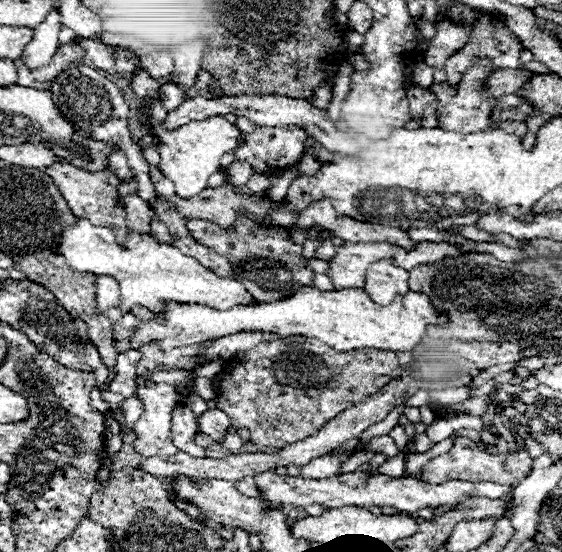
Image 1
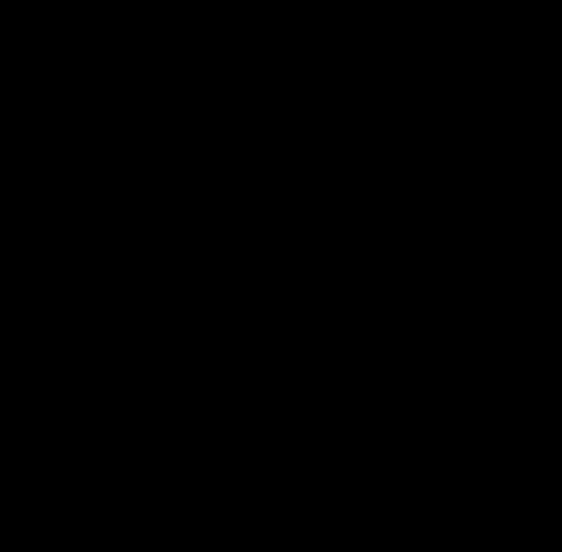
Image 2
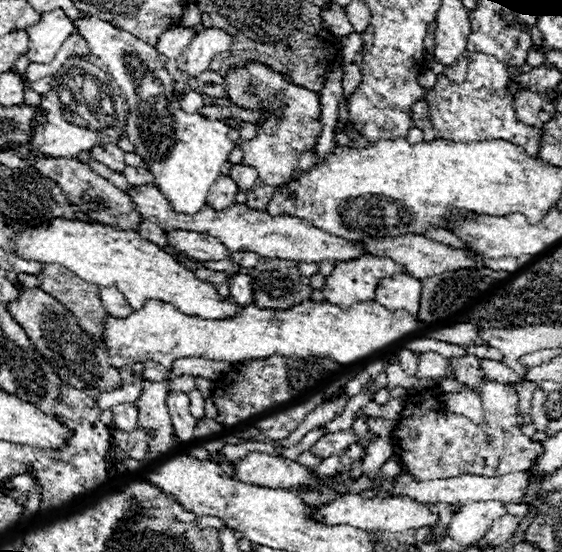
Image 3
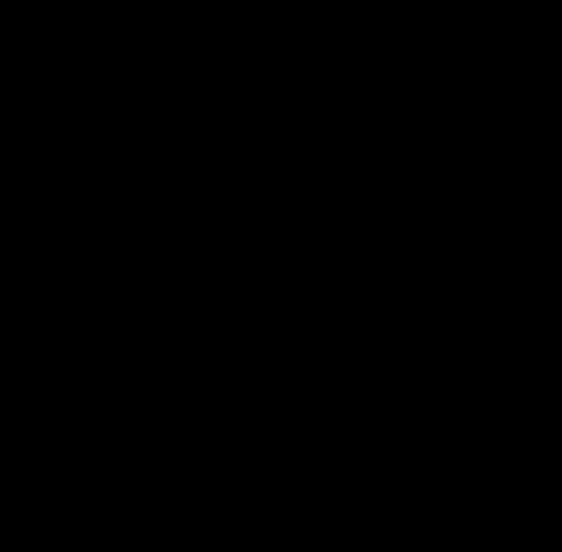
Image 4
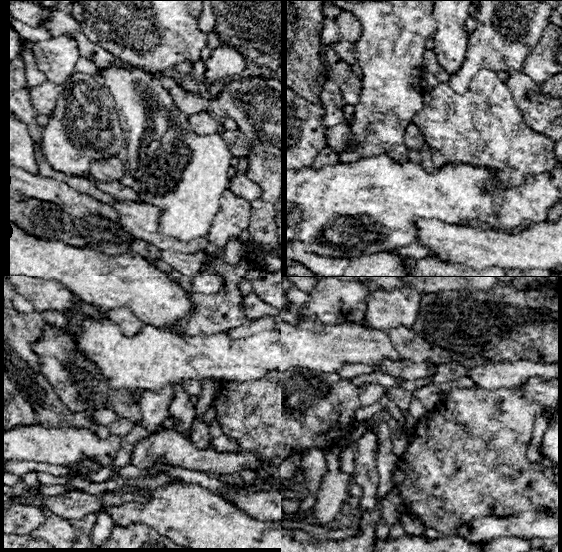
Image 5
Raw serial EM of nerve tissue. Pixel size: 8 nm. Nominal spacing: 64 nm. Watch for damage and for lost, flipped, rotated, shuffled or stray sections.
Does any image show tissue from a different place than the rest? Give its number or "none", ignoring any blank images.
none

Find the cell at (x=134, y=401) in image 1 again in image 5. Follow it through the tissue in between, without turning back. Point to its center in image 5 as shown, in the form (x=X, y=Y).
(x=123, y=428)

